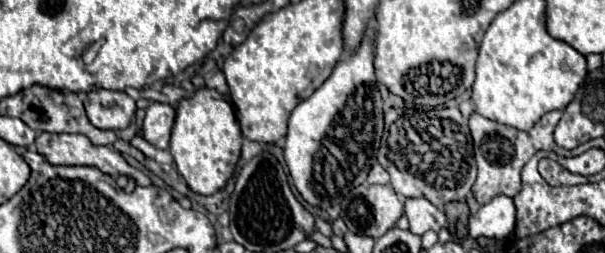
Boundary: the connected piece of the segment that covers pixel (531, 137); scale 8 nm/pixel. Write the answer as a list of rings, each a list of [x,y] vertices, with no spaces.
[[[561,110],[547,112],[529,132],[521,132],[517,128],[497,124],[479,114],[473,114],[469,118],[469,128],[471,128],[471,136],[473,136],[473,146],[475,146],[475,160],[477,160],[477,168],[479,168],[477,180],[473,184],[473,196],[481,206],[491,202],[495,196],[503,194],[503,196],[515,198],[521,192],[523,166],[537,150],[551,150],[551,144],[555,144],[553,130],[555,130],[557,122],[561,120],[561,116],[563,116]]]

